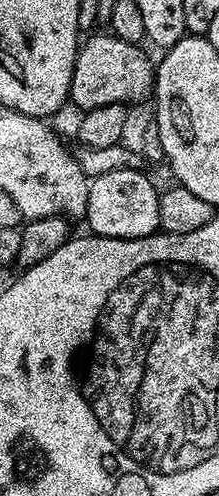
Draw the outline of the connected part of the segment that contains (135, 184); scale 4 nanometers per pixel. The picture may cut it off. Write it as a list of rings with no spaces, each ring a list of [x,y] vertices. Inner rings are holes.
[[[124,167],[111,173],[103,173],[103,177],[90,179],[84,222],[89,223],[93,230],[90,232],[94,236],[102,239],[142,239],[160,228],[161,196],[145,173],[141,169],[132,171]]]

